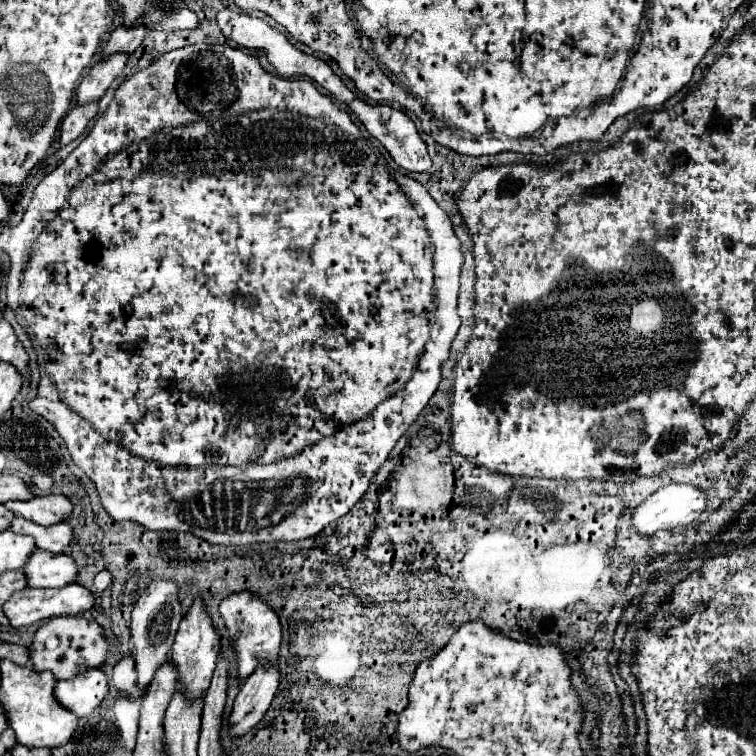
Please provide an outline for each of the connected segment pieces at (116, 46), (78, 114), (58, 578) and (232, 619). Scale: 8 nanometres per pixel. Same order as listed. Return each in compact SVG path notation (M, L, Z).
M132 26L132 28L116 28L112 34L110 34L110 40L102 52L102 56L110 56L112 52L134 52L142 40L146 36L146 28L144 26Z
M90 100L86 104L74 106L64 118L62 118L62 130L60 130L60 144L68 144L76 140L88 126L88 122L98 112L98 100Z
M36 550L30 564L24 568L30 586L34 588L64 588L78 578L78 564L66 554Z
M250 590L230 594L220 602L220 614L226 620L226 628L230 630L232 644L236 646L238 676L242 680L246 680L258 666L272 662L272 658L278 658L278 650L282 644L282 622L274 612L274 608L264 598L260 598Z

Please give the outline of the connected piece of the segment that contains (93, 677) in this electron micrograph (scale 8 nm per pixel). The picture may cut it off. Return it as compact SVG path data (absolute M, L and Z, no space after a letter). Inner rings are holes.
M92 668L78 676L78 680L60 680L54 688L54 696L62 706L76 712L76 716L88 716L108 696L108 678L102 668Z

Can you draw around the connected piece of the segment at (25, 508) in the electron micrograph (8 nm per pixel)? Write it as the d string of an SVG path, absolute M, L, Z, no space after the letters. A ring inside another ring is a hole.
M64 494L36 496L36 498L26 500L26 502L10 502L4 506L10 508L16 516L32 520L40 526L52 526L52 524L68 520L72 514L72 508L74 508L70 498L66 498Z

